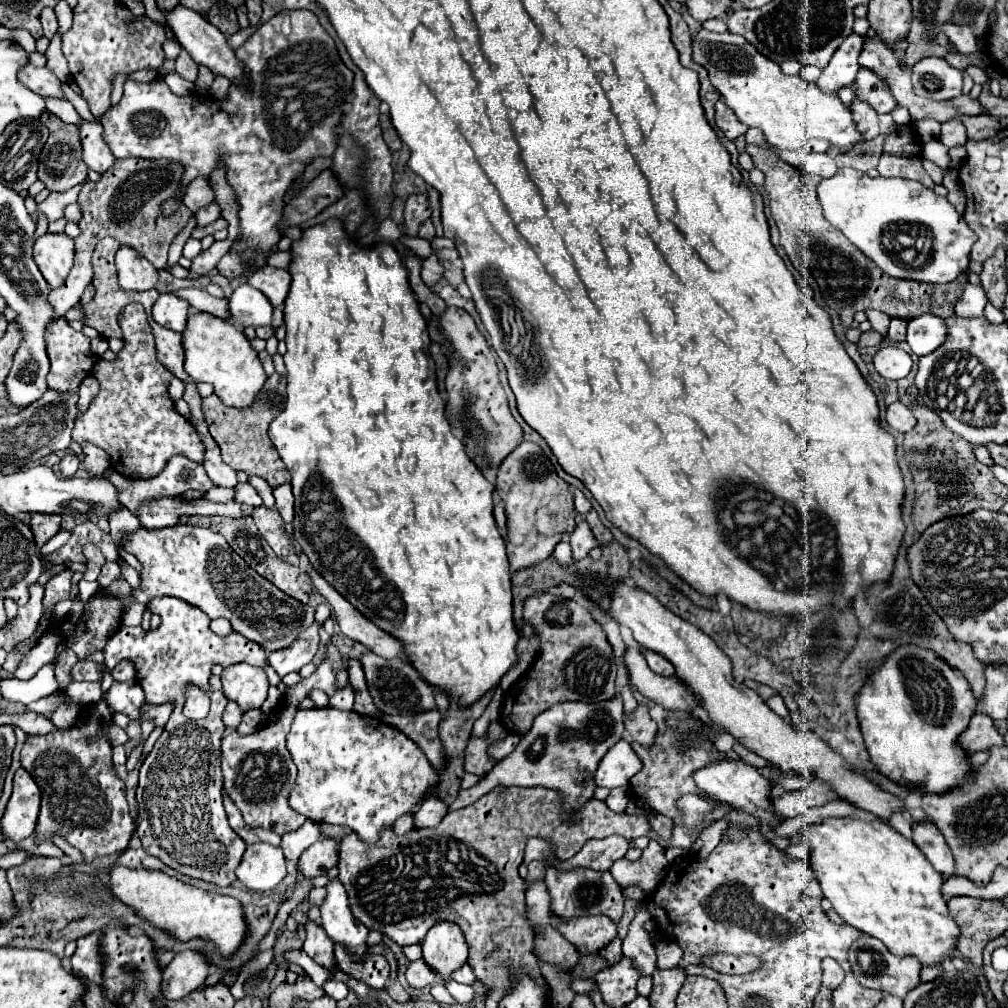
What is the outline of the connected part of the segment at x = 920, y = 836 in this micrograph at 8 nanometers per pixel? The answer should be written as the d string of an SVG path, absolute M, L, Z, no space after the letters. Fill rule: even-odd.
M932 820L928 822L918 822L912 828L914 844L922 850L922 854L930 860L934 870L938 870L942 876L950 878L954 876L954 858L952 852L944 840L944 836L934 828Z

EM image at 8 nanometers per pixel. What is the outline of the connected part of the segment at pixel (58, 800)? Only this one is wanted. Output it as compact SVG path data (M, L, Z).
M76 720L66 730L30 736L22 748L22 766L42 790L42 808L36 824L40 842L60 832L82 852L88 864L96 856L120 854L128 848L136 824L128 812L124 782L114 772L112 748L102 748L102 738L94 740L92 720Z

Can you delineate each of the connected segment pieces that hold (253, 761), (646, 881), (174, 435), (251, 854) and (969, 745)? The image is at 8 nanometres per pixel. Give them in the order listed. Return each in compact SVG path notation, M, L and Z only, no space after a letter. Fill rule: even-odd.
M324 662L318 666L318 670L310 676L300 680L300 684L288 688L288 698L284 706L280 708L280 720L276 724L264 726L258 732L250 736L240 736L236 730L230 730L222 738L222 774L224 774L224 790L234 800L234 804L240 808L244 822L254 828L272 830L276 834L286 834L292 830L298 830L306 818L294 812L288 806L288 792L292 784L296 782L296 766L292 762L290 752L286 750L286 734L292 724L292 716L296 714L296 706L300 700L304 700L306 692L312 688L320 688L328 694L330 706L338 710L352 710L354 708L354 692L348 686L346 690L336 690L334 686L334 672L330 662ZM264 746L272 746L270 752L264 752Z
M650 842L648 848L642 852L640 860L630 862L622 858L610 868L610 872L620 886L640 886L646 894L652 894L662 880L666 868L668 860L664 858L664 848Z
M140 304L124 306L118 322L124 334L124 348L118 352L116 360L96 362L92 376L100 382L100 394L90 404L88 412L76 418L72 438L78 444L94 442L104 448L112 468L132 480L158 476L176 454L202 464L204 444L198 440L192 424L174 410L174 402L168 396L168 380L172 374L156 360L154 336L144 307Z
M264 842L250 844L236 868L236 876L250 890L274 890L286 876L282 848Z
M978 712L978 714L972 716L970 726L960 736L960 744L964 746L966 752L974 754L976 750L984 750L984 748L1004 744L1004 738L998 734L998 730L994 726L994 720L988 714Z

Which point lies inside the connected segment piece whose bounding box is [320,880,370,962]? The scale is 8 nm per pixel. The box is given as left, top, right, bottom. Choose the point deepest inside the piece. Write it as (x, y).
(342, 928)

